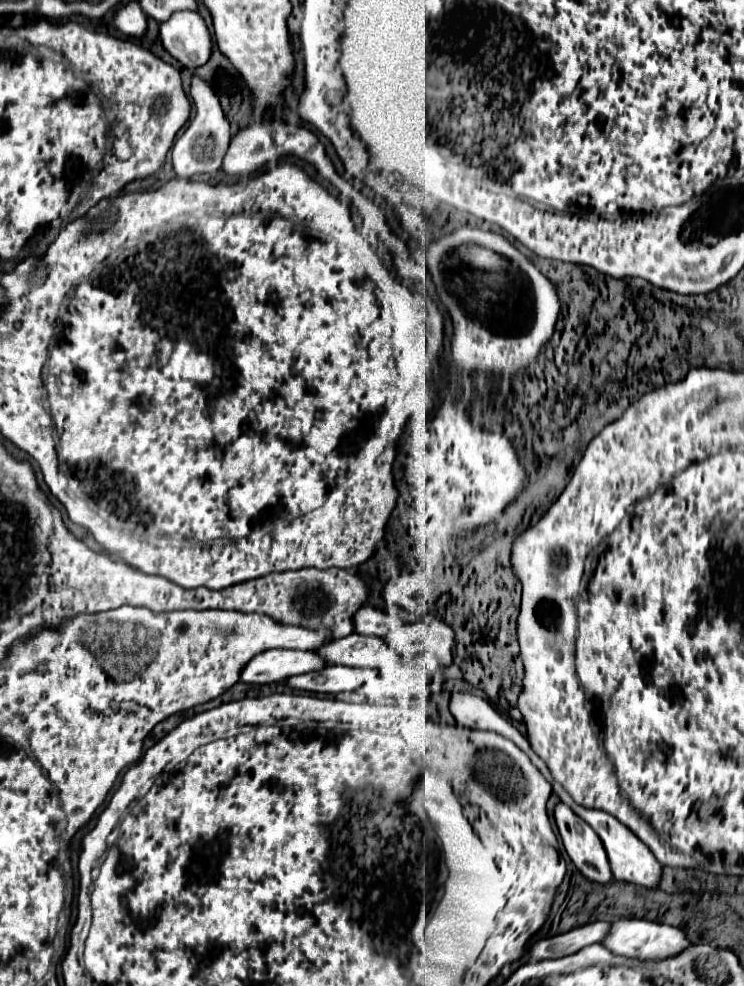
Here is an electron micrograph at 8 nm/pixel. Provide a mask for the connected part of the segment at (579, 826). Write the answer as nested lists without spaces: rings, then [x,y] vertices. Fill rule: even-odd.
[[[561,803],[555,807],[555,823],[565,851],[581,875],[593,883],[609,883],[613,875],[607,853],[593,829],[589,829],[581,817],[573,817],[573,811]]]

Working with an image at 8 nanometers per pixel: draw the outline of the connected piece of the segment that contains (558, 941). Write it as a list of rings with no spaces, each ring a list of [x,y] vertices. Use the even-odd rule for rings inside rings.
[[[597,921],[597,923],[571,929],[569,933],[563,933],[563,935],[541,939],[531,947],[531,957],[535,961],[541,961],[541,959],[559,959],[563,955],[573,955],[587,945],[601,943],[609,935],[607,933],[609,929],[611,929],[609,923]]]

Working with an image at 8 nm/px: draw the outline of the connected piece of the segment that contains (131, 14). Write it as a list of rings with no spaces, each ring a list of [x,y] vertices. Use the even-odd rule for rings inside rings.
[[[129,3],[129,5],[121,7],[115,13],[115,21],[113,23],[125,37],[141,39],[147,33],[147,15],[139,7],[139,3]]]

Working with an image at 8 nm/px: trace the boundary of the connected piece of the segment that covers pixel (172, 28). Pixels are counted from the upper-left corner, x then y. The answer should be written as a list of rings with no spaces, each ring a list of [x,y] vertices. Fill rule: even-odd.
[[[175,13],[169,21],[161,23],[159,35],[163,47],[187,69],[197,69],[211,57],[211,33],[199,13]]]

